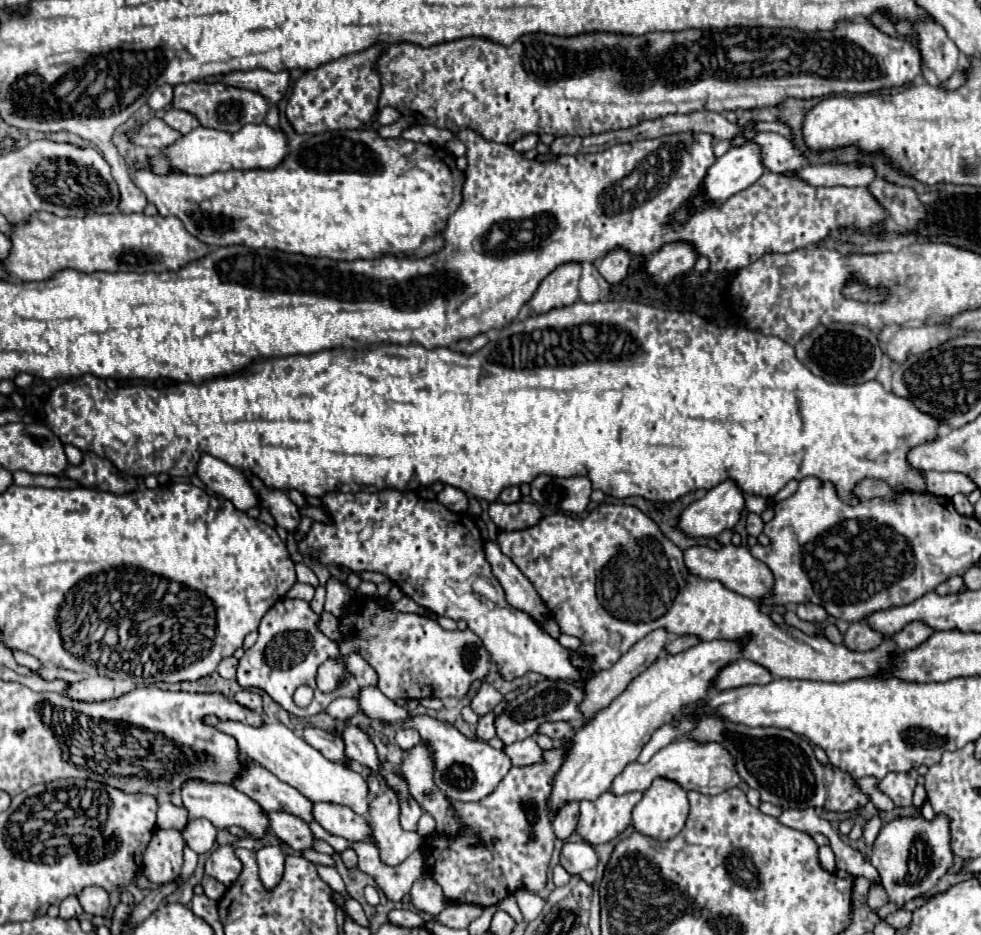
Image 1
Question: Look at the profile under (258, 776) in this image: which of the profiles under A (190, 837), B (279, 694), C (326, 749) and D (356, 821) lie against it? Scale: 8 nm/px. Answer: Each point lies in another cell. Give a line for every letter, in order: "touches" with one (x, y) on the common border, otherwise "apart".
A: apart
B: apart
C: apart
D: touches (311, 811)

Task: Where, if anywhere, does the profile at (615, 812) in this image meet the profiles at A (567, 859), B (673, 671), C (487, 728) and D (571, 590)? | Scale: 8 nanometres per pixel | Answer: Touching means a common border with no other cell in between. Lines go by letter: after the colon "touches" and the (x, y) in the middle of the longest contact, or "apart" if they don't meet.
A: touches (586, 841)
B: touches (594, 798)
C: apart
D: apart

